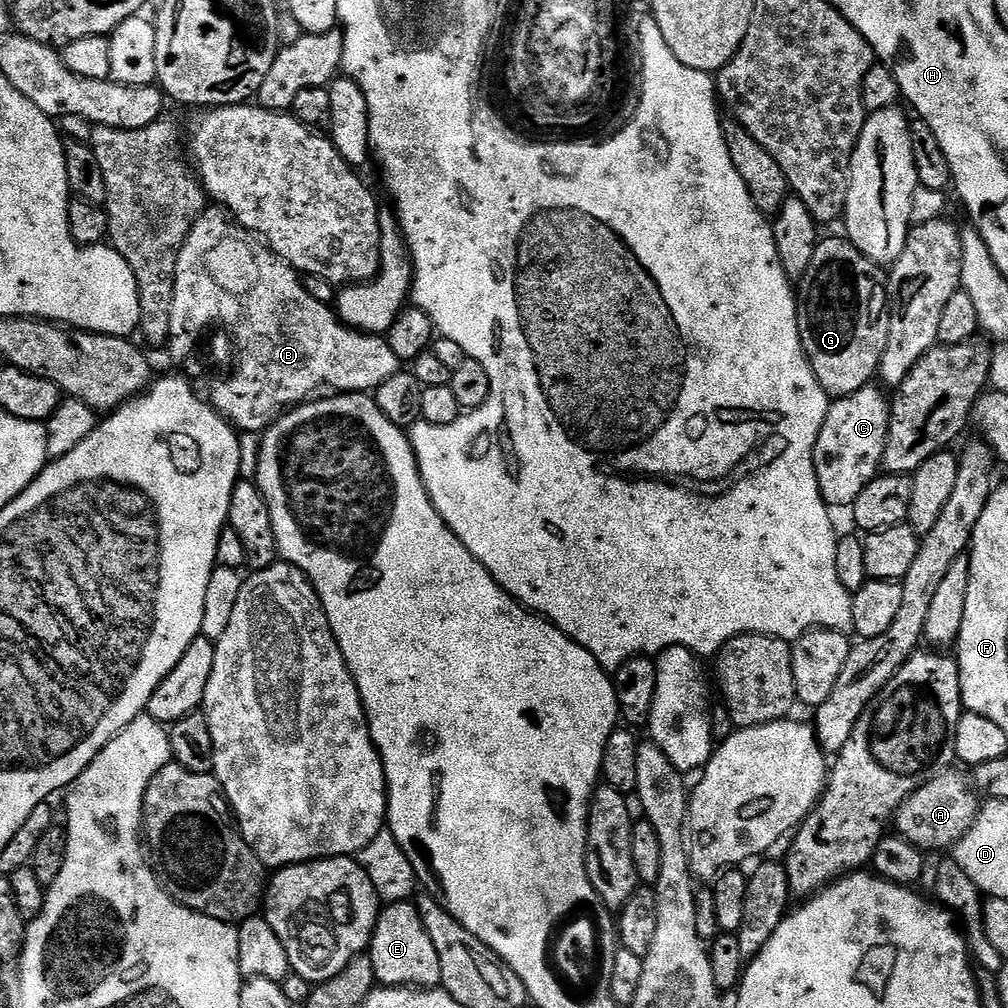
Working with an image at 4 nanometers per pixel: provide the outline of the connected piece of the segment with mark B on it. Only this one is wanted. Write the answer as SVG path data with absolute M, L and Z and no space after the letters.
M219 206L205 207L203 214L194 222L178 254L178 270L174 278L174 302L170 306L170 336L166 348L167 351L172 351L173 362L181 368L177 369L191 382L196 395L212 405L233 428L241 433L263 433L264 429L285 410L319 397L321 394L371 393L382 382L386 382L386 378L390 378L402 368L402 361L394 358L394 350L390 350L387 339L383 335L359 332L357 328L348 327L329 305L318 302L318 298L314 298L314 294L306 290L301 273L290 267L281 256L277 256L265 241L257 238L248 229L240 227L235 219Z

